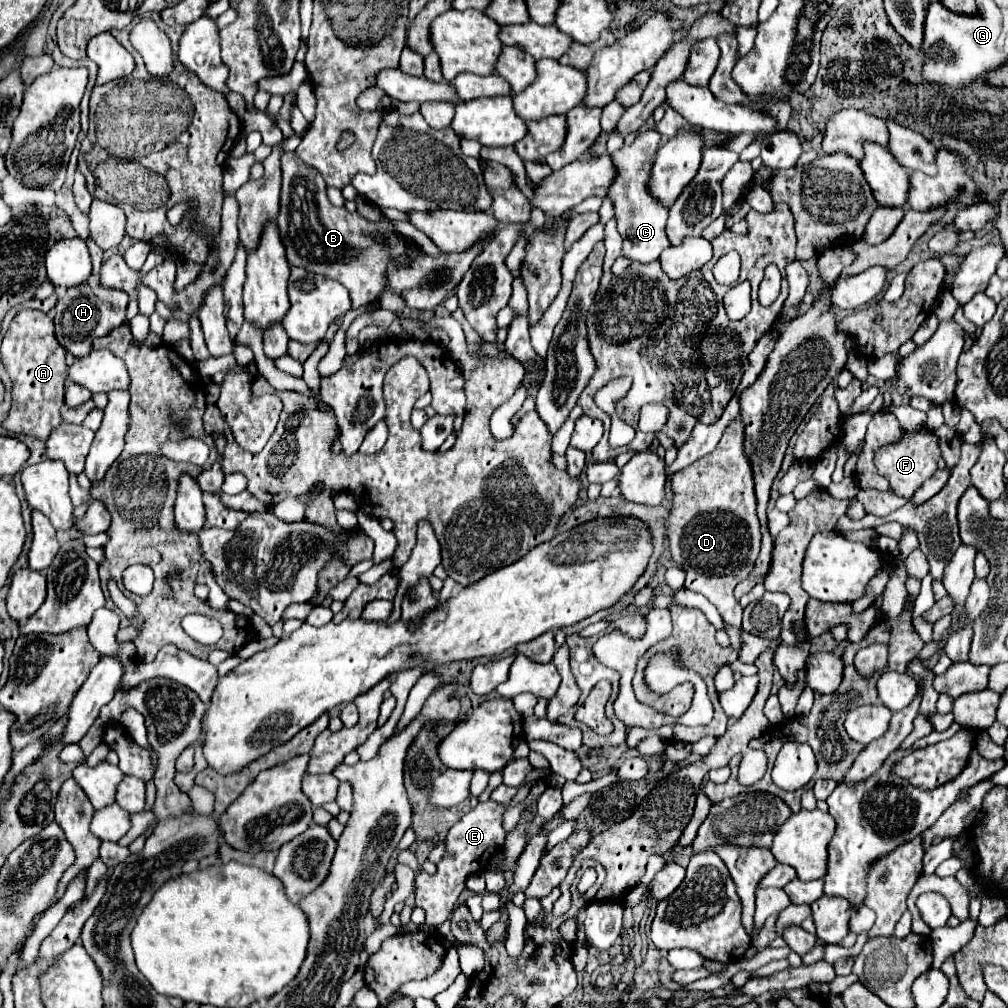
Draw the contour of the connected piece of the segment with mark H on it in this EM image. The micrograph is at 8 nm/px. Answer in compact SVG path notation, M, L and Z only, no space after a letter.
M88 283L76 285L76 287L68 287L64 297L58 299L56 303L56 317L54 317L54 325L56 325L56 339L58 343L72 353L76 359L86 357L92 351L92 341L98 335L110 333L114 327L120 327L126 319L126 307L128 307L128 293L124 291L114 291L108 287L90 287Z

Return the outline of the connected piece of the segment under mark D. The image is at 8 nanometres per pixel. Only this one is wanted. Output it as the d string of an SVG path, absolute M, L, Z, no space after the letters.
M732 421L718 447L678 471L672 479L674 507L668 519L668 541L672 559L686 571L684 587L702 593L722 615L722 619L740 627L742 607L734 597L734 587L744 581L760 553L760 523L756 517L756 499L752 471L742 453L742 421Z

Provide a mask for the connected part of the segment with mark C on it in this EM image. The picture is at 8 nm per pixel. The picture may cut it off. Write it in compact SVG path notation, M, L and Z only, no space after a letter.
M656 129L640 131L636 141L630 147L622 147L612 155L612 161L618 167L618 179L616 179L614 187L610 187L608 197L612 197L612 201L614 201L618 233L624 239L622 255L628 257L630 261L638 261L638 263L652 263L660 257L660 253L664 249L670 247L670 241L666 235L668 209L658 207L658 203L654 203L654 201L650 203L650 194L647 189L650 167L654 163L658 143L660 143L660 133Z

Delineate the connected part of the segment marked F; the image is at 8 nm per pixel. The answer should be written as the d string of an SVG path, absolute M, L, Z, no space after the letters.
M918 427L914 433L904 431L900 441L888 443L876 451L874 465L882 477L888 479L892 493L898 497L910 499L910 495L916 491L918 485L922 485L932 473L934 465L938 465L938 459L942 457L938 437L928 429L928 427Z

